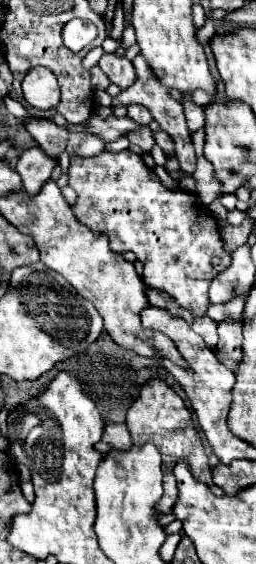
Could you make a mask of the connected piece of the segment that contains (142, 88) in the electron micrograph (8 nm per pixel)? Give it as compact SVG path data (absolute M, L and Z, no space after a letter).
M141 54L135 58L133 66L135 66L135 72L137 72L137 80L133 82L131 88L123 90L119 96L113 98L113 106L117 106L117 104L123 104L123 106L143 104L143 106L147 106L149 112L151 112L151 116L159 122L159 126L161 126L161 128L171 136L171 140L175 142L175 156L177 156L179 168L181 168L183 172L193 174L197 160L195 160L195 150L193 150L193 144L191 144L191 138L189 138L189 132L187 132L187 122L185 122L183 106L167 94L167 88L163 88L163 84L159 84L159 80L155 80L151 68L147 68L147 62L143 60Z

